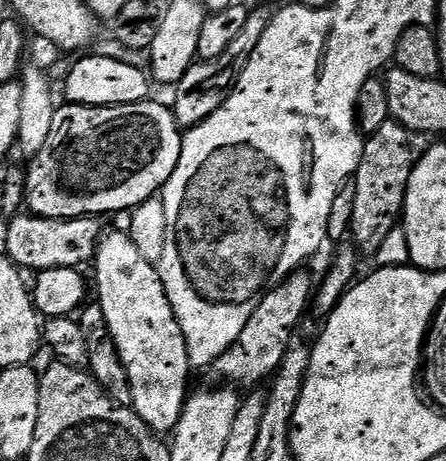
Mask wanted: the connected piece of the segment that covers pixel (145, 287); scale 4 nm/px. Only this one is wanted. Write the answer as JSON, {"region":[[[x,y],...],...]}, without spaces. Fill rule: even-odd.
{"region":[[[107,232],[98,242],[98,251],[92,262],[94,281],[98,284],[98,301],[102,304],[101,320],[110,331],[110,337],[118,348],[120,359],[126,368],[126,374],[132,387],[133,410],[155,434],[166,435],[178,426],[182,418],[182,409],[190,385],[192,366],[188,359],[188,347],[184,339],[184,331],[180,331],[180,323],[174,314],[172,303],[166,294],[166,282],[155,262],[144,259],[140,251],[136,251],[136,243],[132,243],[129,232]]]}

